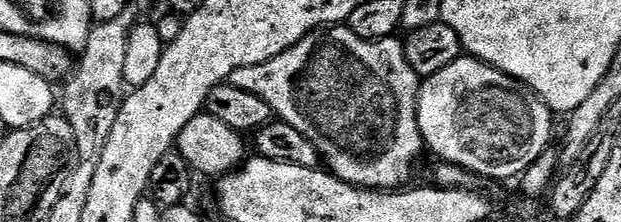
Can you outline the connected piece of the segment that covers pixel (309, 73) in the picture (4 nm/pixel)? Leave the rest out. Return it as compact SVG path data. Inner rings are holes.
M333 25L321 30L318 37L310 33L305 39L298 41L290 49L286 49L286 53L278 53L278 57L270 57L270 61L262 61L258 65L236 67L230 81L238 89L246 89L267 101L279 122L294 125L294 129L298 129L298 133L306 136L319 149L320 156L326 164L327 170L338 176L342 181L351 183L353 187L367 187L381 191L400 189L413 182L413 180L411 181L412 166L415 165L416 158L422 153L425 154L426 151L426 144L422 136L420 136L418 101L416 100L420 95L422 79L421 76L417 75L416 70L409 65L404 52L403 42L399 38L363 39L358 37L358 33L354 33L346 25Z

